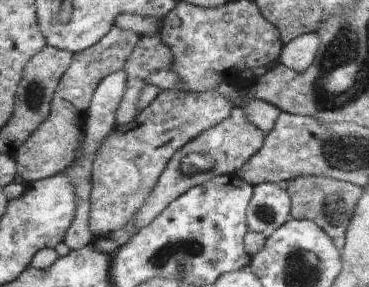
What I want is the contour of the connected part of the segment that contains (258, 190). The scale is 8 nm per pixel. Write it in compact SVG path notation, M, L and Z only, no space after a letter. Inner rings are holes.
M265 182L253 186L252 199L246 207L246 225L268 238L280 225L291 220L290 197L276 183Z

